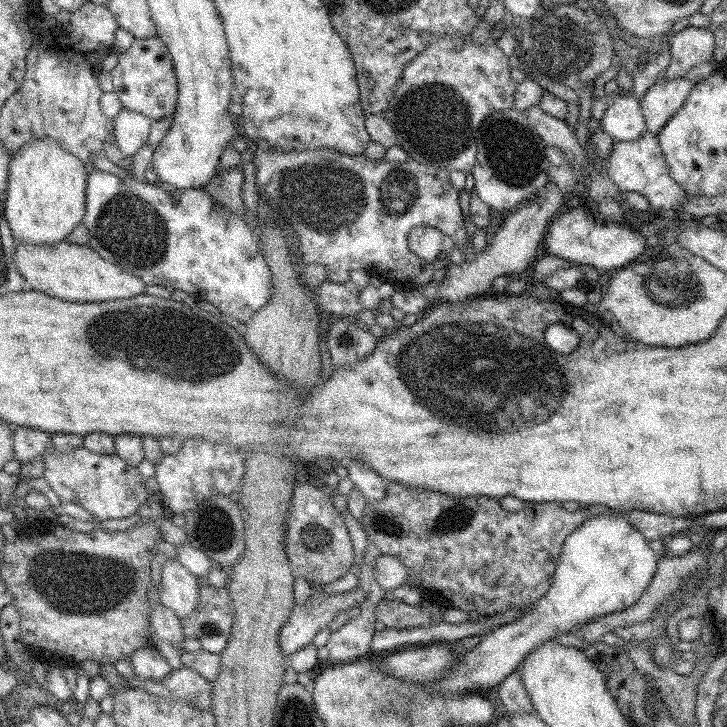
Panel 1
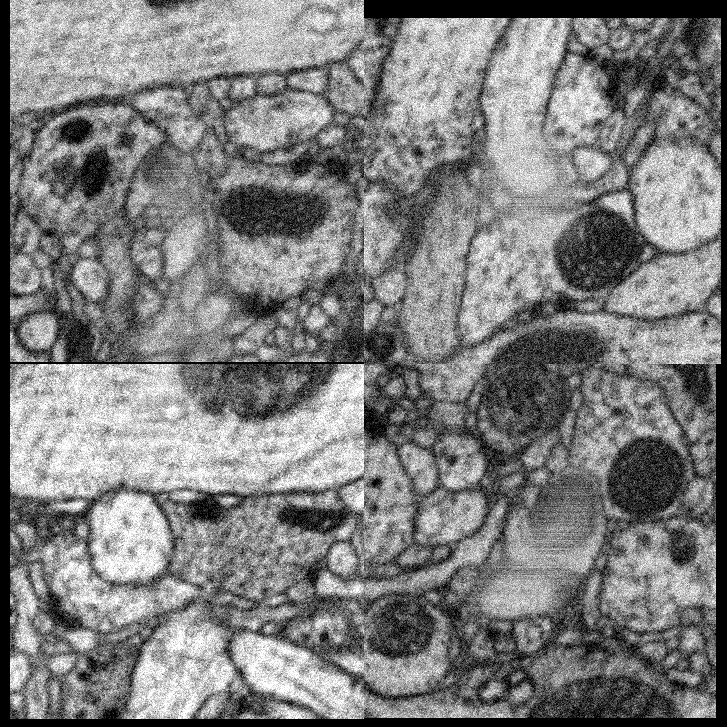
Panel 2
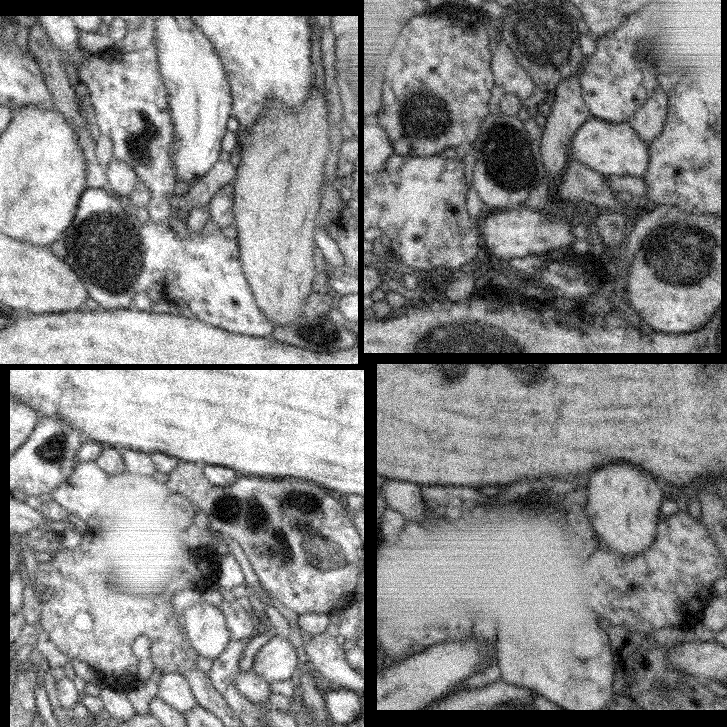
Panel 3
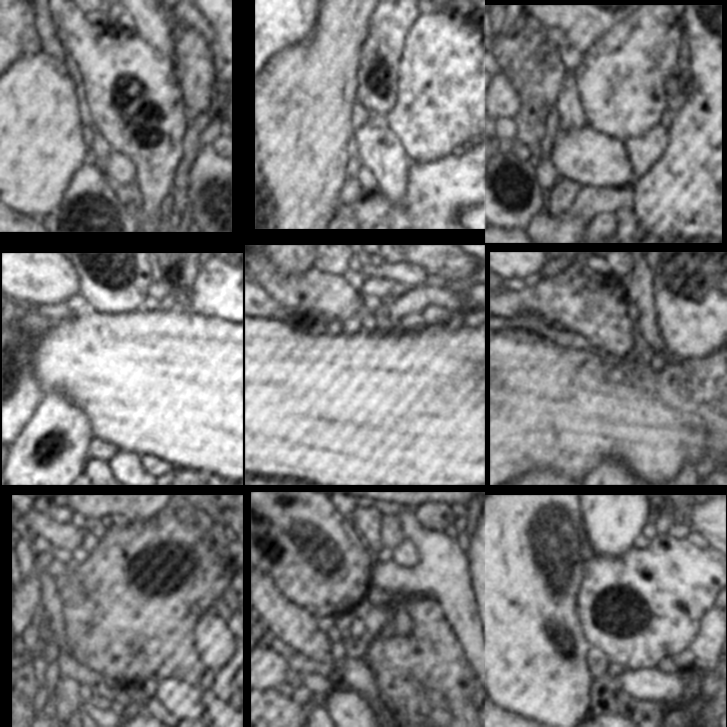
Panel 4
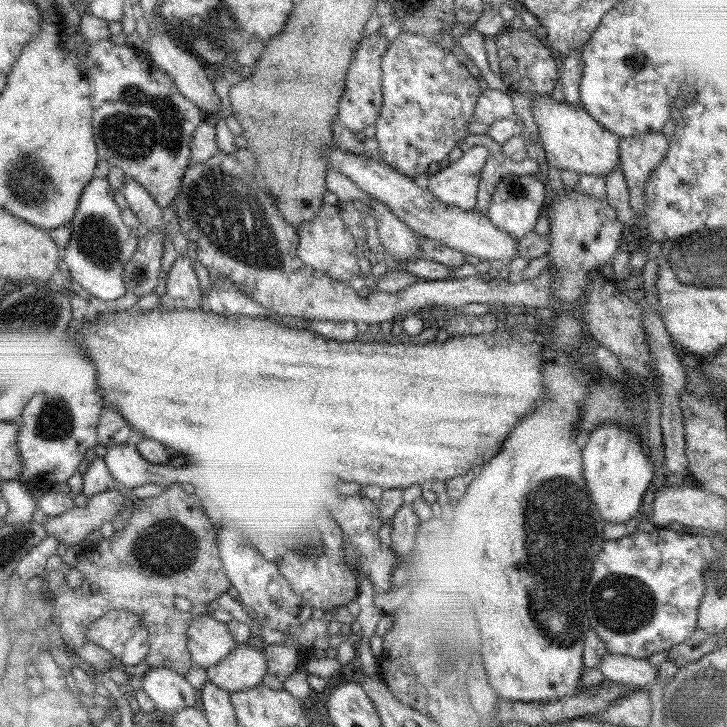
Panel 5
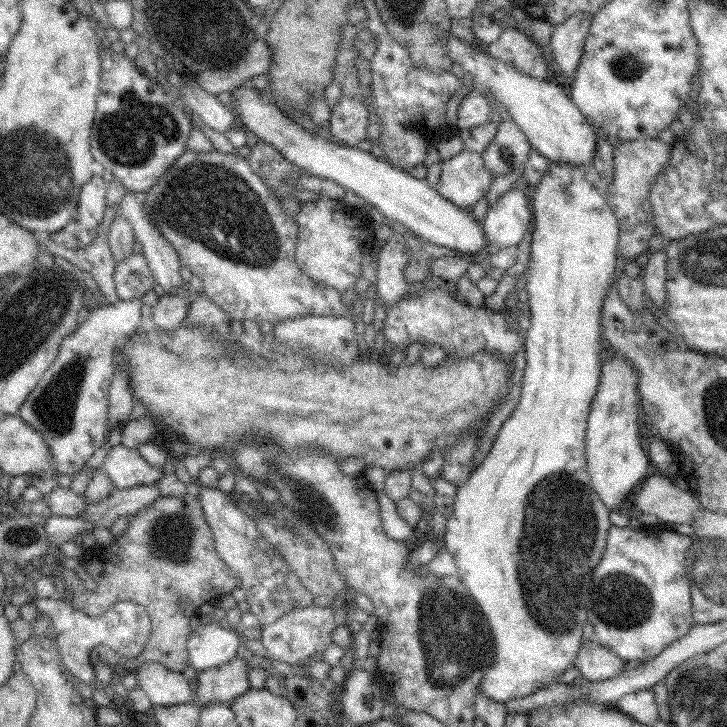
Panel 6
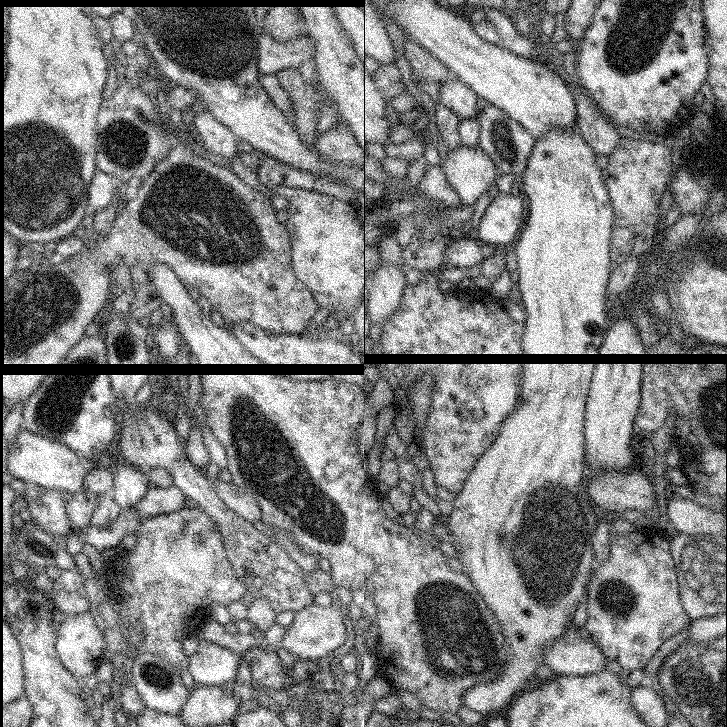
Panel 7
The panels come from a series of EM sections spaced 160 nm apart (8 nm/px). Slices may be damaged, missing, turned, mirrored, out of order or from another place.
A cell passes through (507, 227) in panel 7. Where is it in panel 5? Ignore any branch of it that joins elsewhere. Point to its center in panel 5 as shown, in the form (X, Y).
(515, 206)

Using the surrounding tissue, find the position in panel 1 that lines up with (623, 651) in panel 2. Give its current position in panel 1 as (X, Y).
(455, 297)

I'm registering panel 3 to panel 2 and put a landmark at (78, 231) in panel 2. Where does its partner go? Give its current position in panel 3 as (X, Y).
(303, 603)

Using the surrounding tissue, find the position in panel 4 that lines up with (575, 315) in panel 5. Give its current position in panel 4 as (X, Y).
(579, 325)

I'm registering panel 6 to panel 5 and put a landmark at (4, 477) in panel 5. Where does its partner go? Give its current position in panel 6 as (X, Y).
(4, 477)

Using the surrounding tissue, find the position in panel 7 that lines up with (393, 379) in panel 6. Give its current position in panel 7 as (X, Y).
(391, 379)

